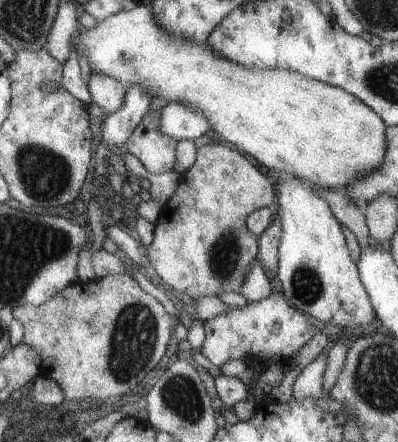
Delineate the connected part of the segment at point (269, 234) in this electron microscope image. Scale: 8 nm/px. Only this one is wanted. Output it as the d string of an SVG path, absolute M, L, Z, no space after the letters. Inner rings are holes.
M274 209L271 224L256 239L256 259L271 279L277 268L277 247L280 234L278 212Z

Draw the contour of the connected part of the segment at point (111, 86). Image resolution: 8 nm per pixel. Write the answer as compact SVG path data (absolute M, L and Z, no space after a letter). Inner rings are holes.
M91 73L86 86L90 99L101 108L104 116L121 106L127 87L103 73Z

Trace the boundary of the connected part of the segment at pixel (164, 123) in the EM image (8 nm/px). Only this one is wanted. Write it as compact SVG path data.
M169 101L161 108L159 124L161 134L192 141L210 129L209 121L201 111L179 101Z

